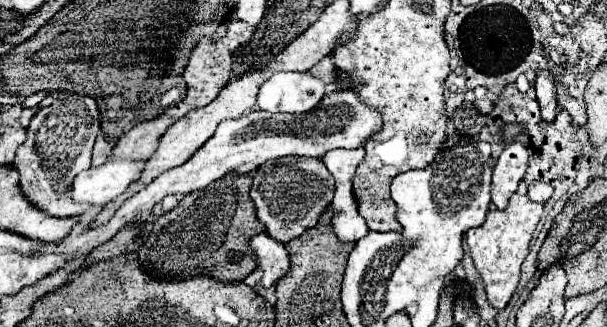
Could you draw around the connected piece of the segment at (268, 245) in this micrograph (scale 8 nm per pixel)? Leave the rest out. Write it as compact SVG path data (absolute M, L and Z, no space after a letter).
M262 232L250 240L250 246L258 256L258 268L264 270L264 276L260 280L262 286L268 288L282 276L286 276L286 270L290 270L290 262L284 244L276 242L274 238Z

